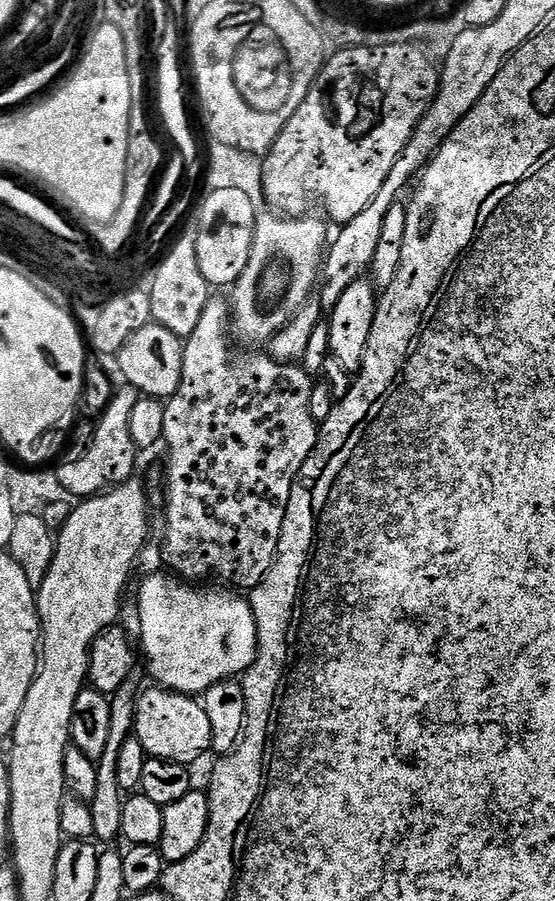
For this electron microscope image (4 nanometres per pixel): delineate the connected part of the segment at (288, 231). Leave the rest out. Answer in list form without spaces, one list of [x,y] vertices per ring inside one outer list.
[[[257,215],[250,262],[246,262],[242,278],[230,289],[230,324],[235,339],[244,346],[267,345],[309,303],[308,295],[311,292],[313,295],[317,287],[330,240],[329,225],[323,219],[315,220],[315,215],[303,218],[267,215]]]

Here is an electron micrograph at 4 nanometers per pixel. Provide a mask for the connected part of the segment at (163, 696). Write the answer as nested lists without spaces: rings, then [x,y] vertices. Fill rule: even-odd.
[[[152,686],[149,692],[141,691],[136,702],[136,726],[134,729],[135,739],[142,742],[144,751],[149,757],[158,760],[173,760],[179,764],[191,765],[212,746],[212,731],[210,730],[210,718],[206,718],[206,710],[199,699],[191,695],[174,692],[170,688]]]

